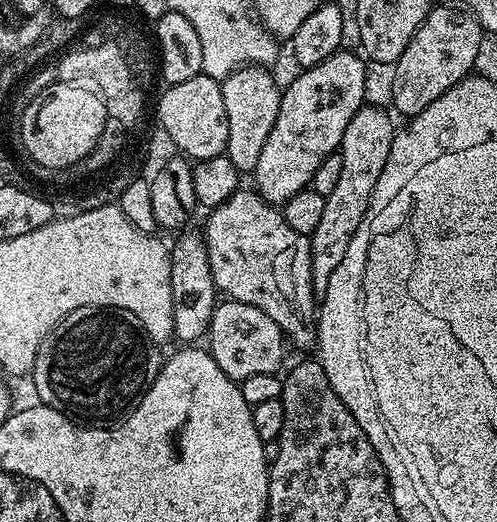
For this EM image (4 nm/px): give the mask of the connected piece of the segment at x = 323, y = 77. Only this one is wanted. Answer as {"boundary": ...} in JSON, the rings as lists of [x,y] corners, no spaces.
{"boundary":[[[340,49],[332,57],[320,61],[320,65],[299,70],[299,75],[287,87],[285,84],[276,125],[272,133],[268,133],[268,141],[264,141],[264,149],[260,149],[260,161],[256,161],[256,169],[252,173],[255,183],[253,186],[266,202],[281,205],[287,203],[296,193],[307,190],[316,169],[320,169],[320,161],[341,148],[348,121],[352,121],[352,117],[367,102],[367,60],[361,54],[353,55],[346,50]]]}

